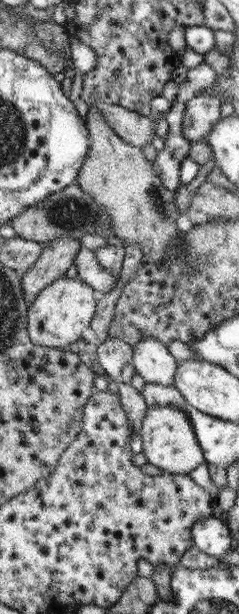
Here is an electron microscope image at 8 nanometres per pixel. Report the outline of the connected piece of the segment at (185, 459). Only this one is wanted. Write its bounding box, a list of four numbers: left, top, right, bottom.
[138,405,206,475]

